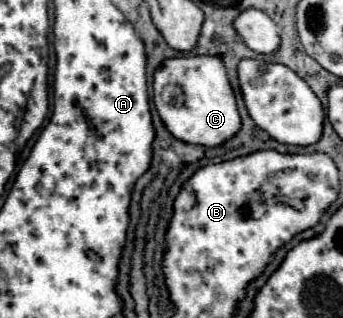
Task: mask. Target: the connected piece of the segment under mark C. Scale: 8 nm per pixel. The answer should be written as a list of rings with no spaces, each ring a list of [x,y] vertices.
[[[187,55],[163,61],[163,65],[155,71],[153,101],[173,137],[191,145],[219,147],[241,129],[235,93],[219,57]]]

